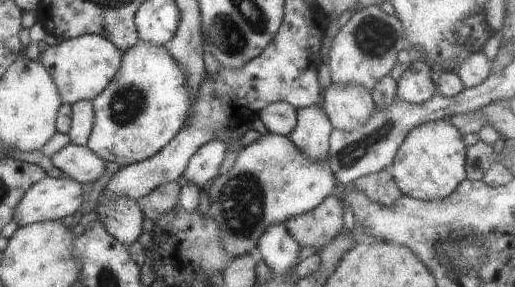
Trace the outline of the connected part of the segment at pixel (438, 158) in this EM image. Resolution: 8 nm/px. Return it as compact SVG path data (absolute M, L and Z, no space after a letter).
M439 119L416 126L408 132L387 169L403 195L424 201L438 201L448 197L466 175L466 146L463 132L452 120Z

